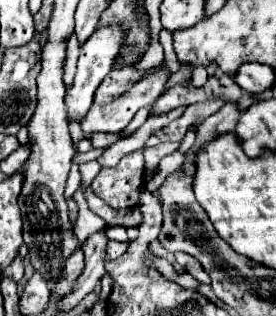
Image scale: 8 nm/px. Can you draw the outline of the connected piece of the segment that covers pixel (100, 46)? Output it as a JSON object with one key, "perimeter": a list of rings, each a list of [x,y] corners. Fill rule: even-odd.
{"perimeter":[[[103,25],[103,29],[99,27],[83,45],[81,45],[81,55],[79,55],[79,63],[77,63],[77,75],[73,81],[73,87],[67,91],[67,109],[69,109],[69,119],[77,117],[81,119],[83,113],[87,113],[87,109],[93,105],[93,95],[95,89],[101,85],[101,81],[105,79],[105,75],[113,69],[121,49],[123,49],[123,41],[125,41],[125,27],[123,25]]]}

